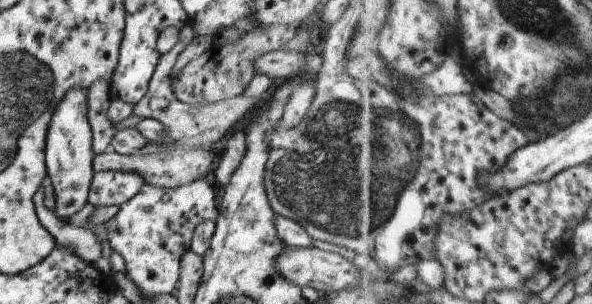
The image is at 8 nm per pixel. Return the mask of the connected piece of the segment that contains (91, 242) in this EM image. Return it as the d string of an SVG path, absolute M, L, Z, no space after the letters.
M46 176L33 198L36 215L41 226L44 226L52 234L58 247L73 249L78 259L84 260L86 263L93 263L99 252L97 238L90 230L68 225L59 219L54 211L46 208L44 198L48 184L51 184L51 181Z

